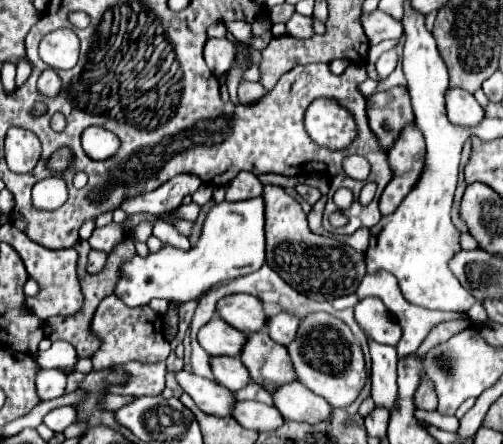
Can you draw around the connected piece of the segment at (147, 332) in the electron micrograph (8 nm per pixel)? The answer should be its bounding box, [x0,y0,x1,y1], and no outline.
[91,296,171,370]

